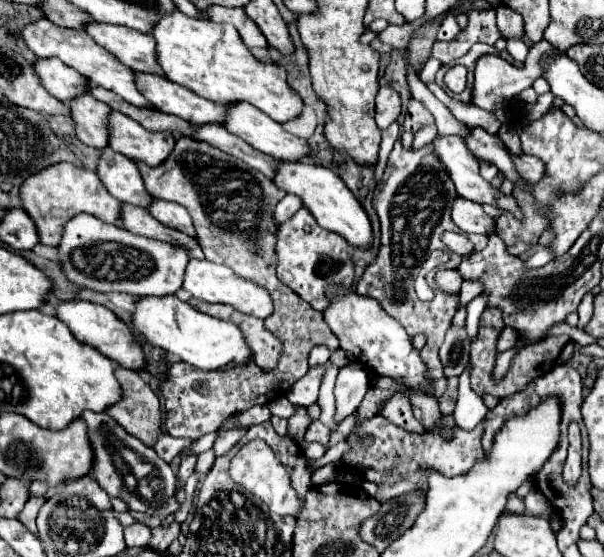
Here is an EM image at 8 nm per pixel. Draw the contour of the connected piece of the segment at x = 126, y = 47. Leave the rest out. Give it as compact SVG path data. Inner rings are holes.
M108 23L86 25L86 33L106 51L114 53L130 69L166 77L162 73L162 67L158 65L156 49L154 49L156 41L152 35L144 35L134 29L126 29L120 25L108 25Z

